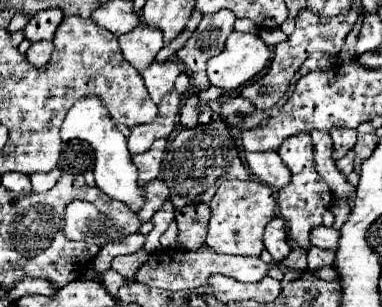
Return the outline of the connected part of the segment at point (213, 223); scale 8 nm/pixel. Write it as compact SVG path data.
M254 179L248 181L224 181L210 201L212 217L208 223L206 245L216 253L226 255L252 255L258 257L264 251L262 233L266 223L276 215L276 195L274 191Z

